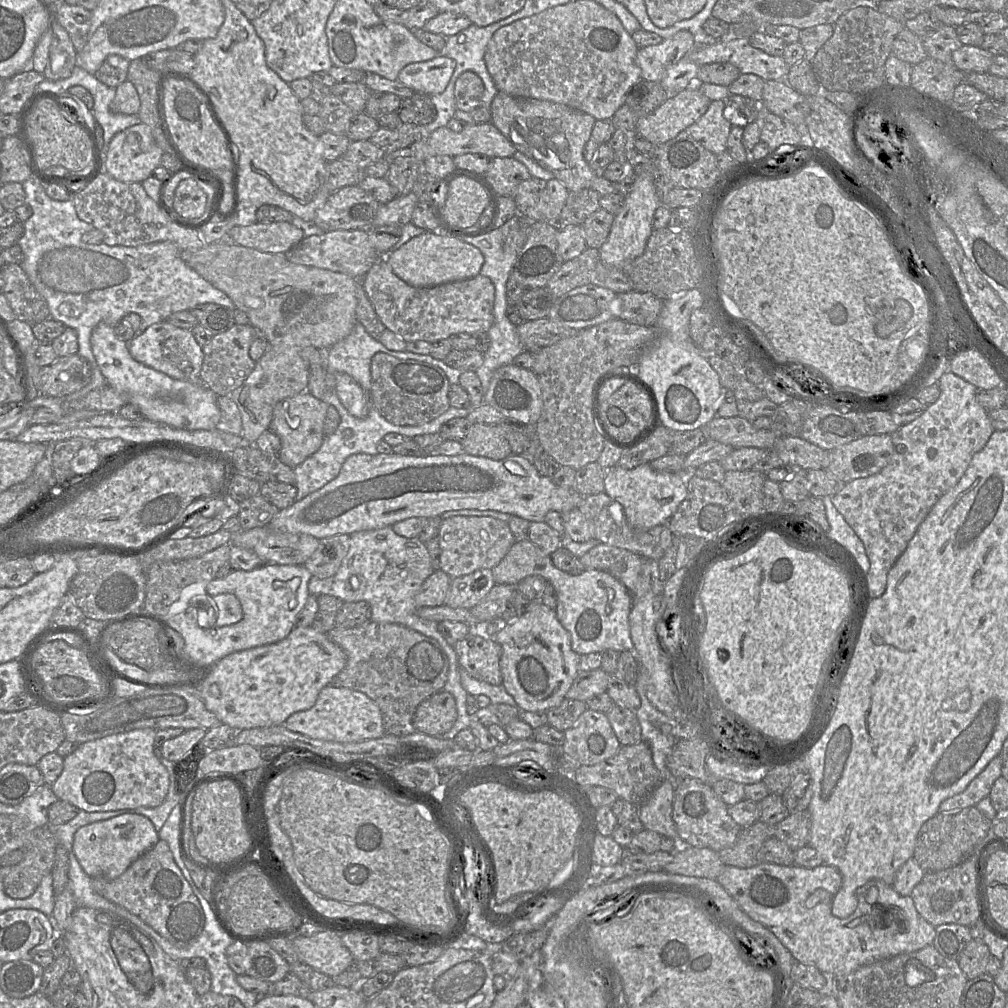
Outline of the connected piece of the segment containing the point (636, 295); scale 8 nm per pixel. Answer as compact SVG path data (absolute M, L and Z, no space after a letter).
M638 291L618 294L618 297L621 300L619 319L642 326L653 326L657 323L663 300L651 293Z

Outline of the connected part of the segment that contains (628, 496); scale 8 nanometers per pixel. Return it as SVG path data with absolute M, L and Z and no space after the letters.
M649 464L633 469L616 465L605 470L604 492L622 505L628 523L636 530L667 523L687 496L686 473L660 472Z

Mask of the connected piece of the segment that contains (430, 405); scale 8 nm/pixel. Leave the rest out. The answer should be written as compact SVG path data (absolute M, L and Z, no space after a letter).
M382 352L372 358L371 401L392 424L415 426L437 418L450 408L449 387L446 374L437 366L416 360L401 360Z

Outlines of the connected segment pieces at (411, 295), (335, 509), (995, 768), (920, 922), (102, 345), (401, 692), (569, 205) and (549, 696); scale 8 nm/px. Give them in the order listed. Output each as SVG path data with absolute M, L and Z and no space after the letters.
M381 258L361 283L384 326L406 342L422 340L433 344L459 333L488 332L494 322L495 287L481 274L466 280L418 288L395 275L385 258Z
M467 453L446 456L352 454L338 476L319 490L279 510L266 526L290 534L307 534L319 540L376 530L407 518L430 518L462 509L495 510L530 522L542 522L549 511L568 513L584 497L574 488L555 485L538 473L528 455L492 460Z
M999 754L969 783L963 792L944 800L940 804L939 812L976 806L983 798L989 796L994 782L1001 776L1002 758Z
M774 863L748 868L725 865L716 880L748 916L776 935L795 961L815 966L828 977L920 950L933 944L936 935L936 927L918 913L912 897L900 895L881 880L870 880L856 890L858 905L850 916L834 916L832 903L842 886L842 874L832 865L815 868Z
M100 322L91 334L91 348L106 383L126 395L145 419L183 430L214 430L220 420L218 396L198 382L171 378L131 356L128 343L120 340L112 327Z
M372 620L355 628L334 627L327 635L347 657L345 667L330 685L356 690L372 699L381 711L384 733L415 733L413 715L418 705L442 690L448 679L449 660L439 643L405 626Z
M591 188L570 192L559 217L553 223L559 230L570 225L582 225L591 214L600 209L601 197Z
M539 603L490 638L502 647L502 685L520 711L546 712L561 704L578 674L581 655L572 649L571 634L558 620L556 609Z

